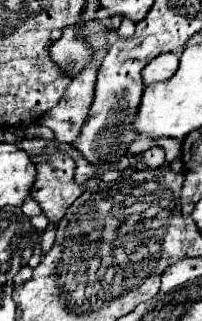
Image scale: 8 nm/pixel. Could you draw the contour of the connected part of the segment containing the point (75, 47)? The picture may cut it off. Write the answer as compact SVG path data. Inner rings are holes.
M79 22L63 28L61 38L49 46L51 60L69 78L75 78L91 62L91 48L87 48L87 44L75 36L75 28L79 28Z

